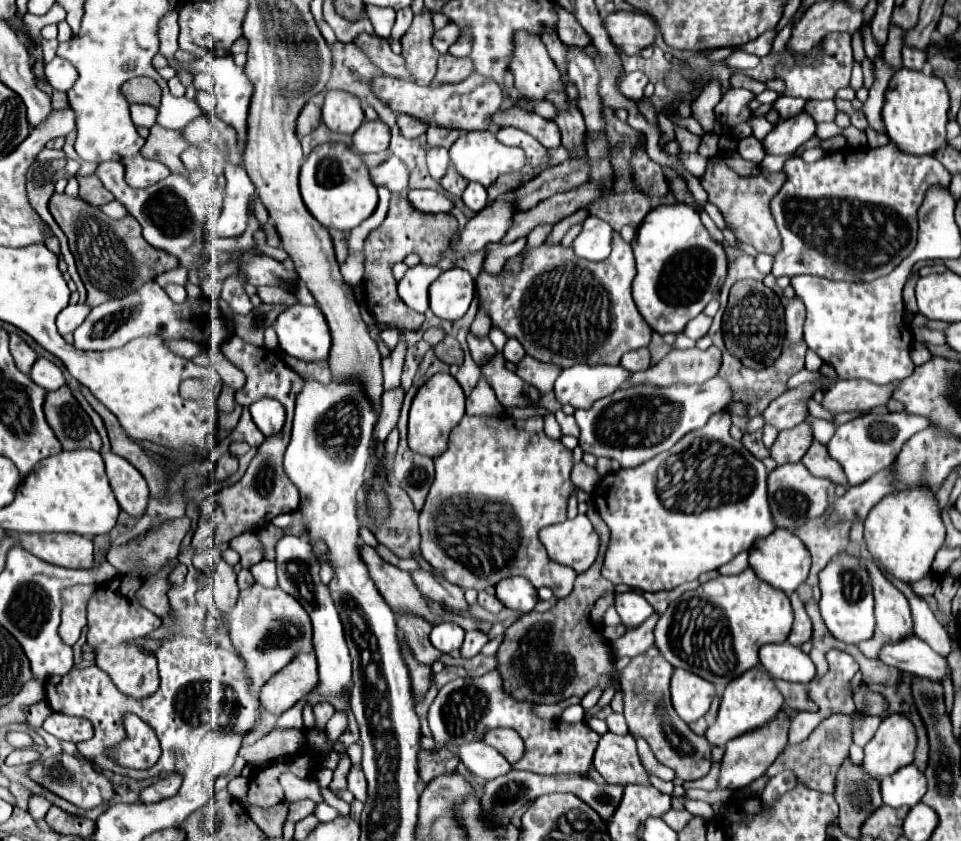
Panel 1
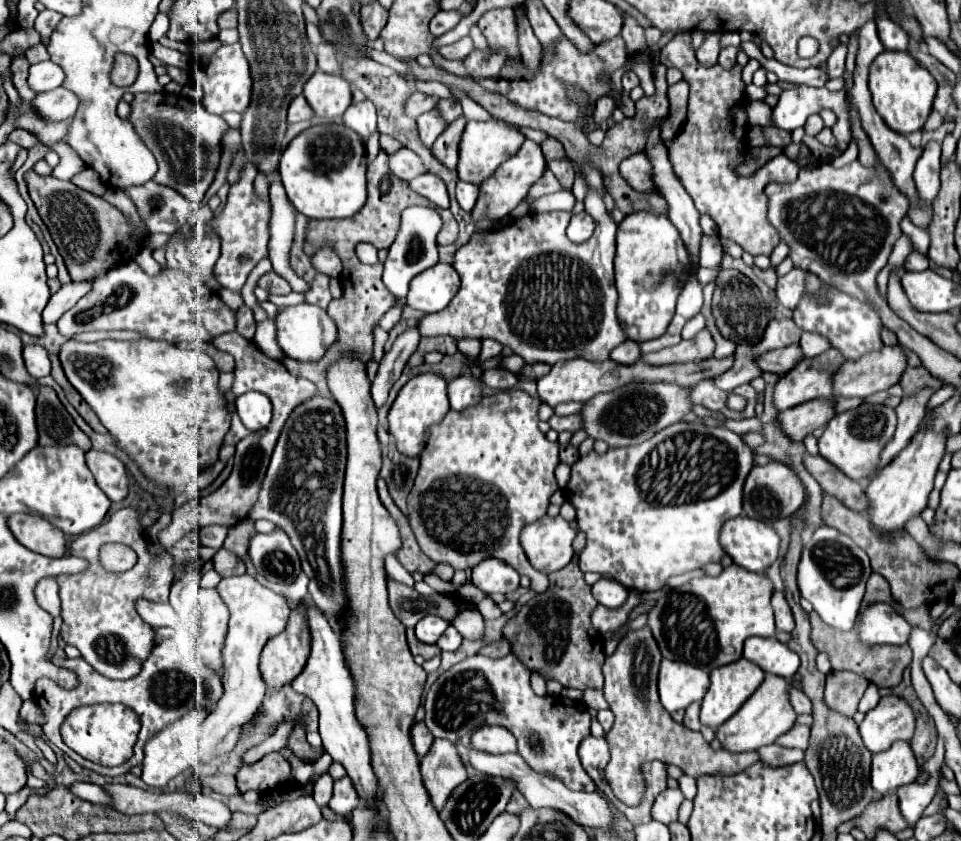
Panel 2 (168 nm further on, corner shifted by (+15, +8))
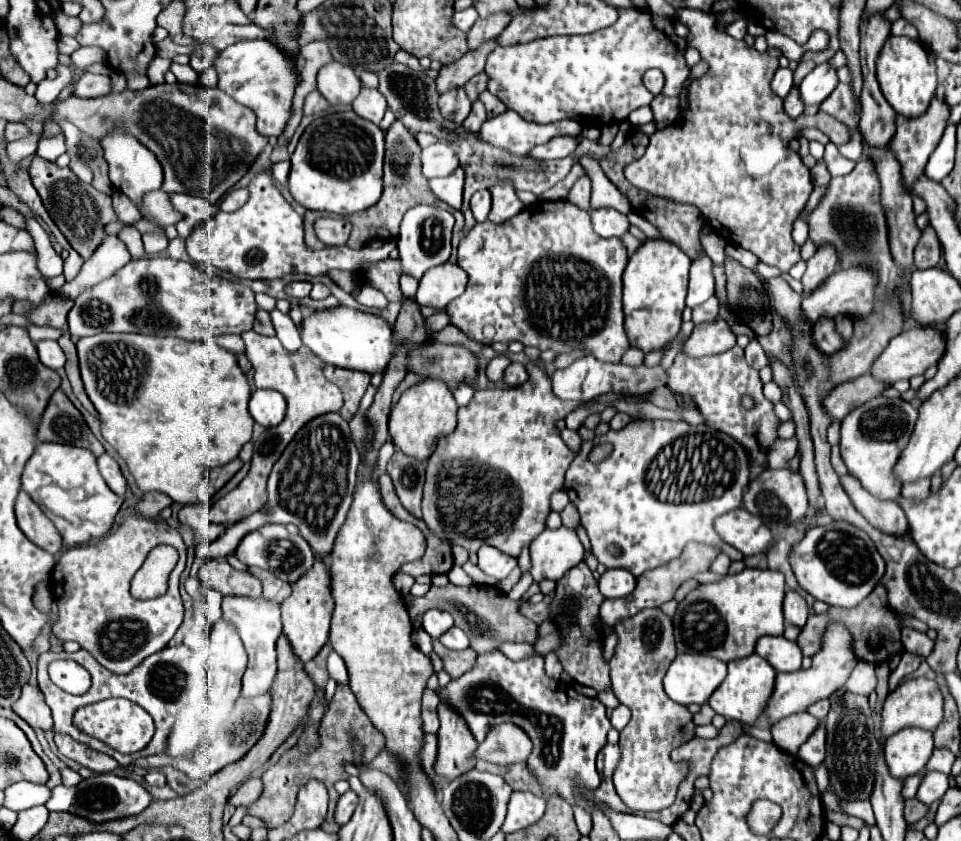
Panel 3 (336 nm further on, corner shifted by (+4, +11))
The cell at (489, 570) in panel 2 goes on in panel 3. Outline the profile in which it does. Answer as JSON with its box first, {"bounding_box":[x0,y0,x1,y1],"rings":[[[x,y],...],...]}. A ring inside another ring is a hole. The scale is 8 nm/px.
{"bounding_box":[477,545,517,581],"rings":[[[483,545],[483,549],[477,551],[477,557],[479,557],[479,569],[491,577],[495,577],[497,581],[505,579],[513,567],[517,565],[517,559],[515,557],[509,557],[509,555],[503,555],[499,549],[495,547],[489,547],[489,545]]]}

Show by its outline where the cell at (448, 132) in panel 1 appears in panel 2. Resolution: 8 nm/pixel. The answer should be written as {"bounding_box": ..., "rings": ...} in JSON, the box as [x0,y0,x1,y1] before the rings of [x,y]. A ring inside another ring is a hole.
{"bounding_box":[436,100,462,124],"rings":[[[438,100],[436,110],[438,110],[440,118],[444,118],[444,122],[446,122],[446,124],[454,122],[454,120],[456,120],[456,118],[462,114],[460,104],[454,104],[452,100]]]}

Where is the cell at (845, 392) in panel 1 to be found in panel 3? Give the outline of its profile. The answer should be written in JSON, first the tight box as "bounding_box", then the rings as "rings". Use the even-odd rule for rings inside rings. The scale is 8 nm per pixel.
{"bounding_box":[871,325,943,385],"rings":[[[911,325],[889,341],[887,349],[875,359],[871,367],[871,375],[883,383],[893,385],[899,379],[911,379],[915,375],[923,375],[927,367],[937,365],[941,355],[943,355],[943,337],[939,337],[939,329]]]}

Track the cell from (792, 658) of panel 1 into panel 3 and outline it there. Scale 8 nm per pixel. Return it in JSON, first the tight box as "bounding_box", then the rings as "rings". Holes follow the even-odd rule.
{"bounding_box":[757,637,801,671],"rings":[[[761,637],[757,641],[757,649],[763,659],[767,659],[777,671],[799,671],[801,669],[801,649],[795,641],[785,637]]]}

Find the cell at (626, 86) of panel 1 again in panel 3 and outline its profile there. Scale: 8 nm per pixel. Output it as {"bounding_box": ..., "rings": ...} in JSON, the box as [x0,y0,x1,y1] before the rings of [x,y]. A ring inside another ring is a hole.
{"bounding_box":[643,69,663,95],"rings":[[[649,69],[645,75],[643,75],[643,83],[645,87],[653,93],[653,95],[659,95],[661,89],[663,89],[663,73],[659,69]]]}

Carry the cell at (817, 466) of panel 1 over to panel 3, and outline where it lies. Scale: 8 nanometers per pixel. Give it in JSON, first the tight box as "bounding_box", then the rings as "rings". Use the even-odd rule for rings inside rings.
{"bounding_box":[841,475,907,535],"rings":[[[845,475],[841,477],[841,485],[847,491],[847,495],[851,497],[855,509],[879,531],[883,533],[891,533],[897,535],[899,533],[907,533],[907,519],[903,509],[895,503],[895,501],[881,501],[877,497],[873,497],[871,493],[867,493],[861,483],[851,477]]]}

